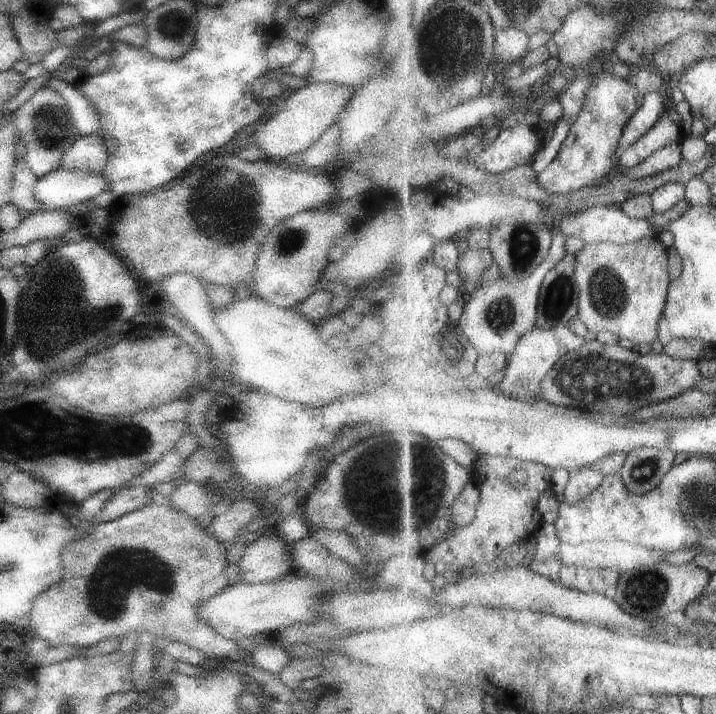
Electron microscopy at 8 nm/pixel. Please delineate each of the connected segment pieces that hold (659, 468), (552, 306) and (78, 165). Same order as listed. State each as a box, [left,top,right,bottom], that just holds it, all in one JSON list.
[[619,448,678,495],[537,255,580,329],[61,133,108,178]]

